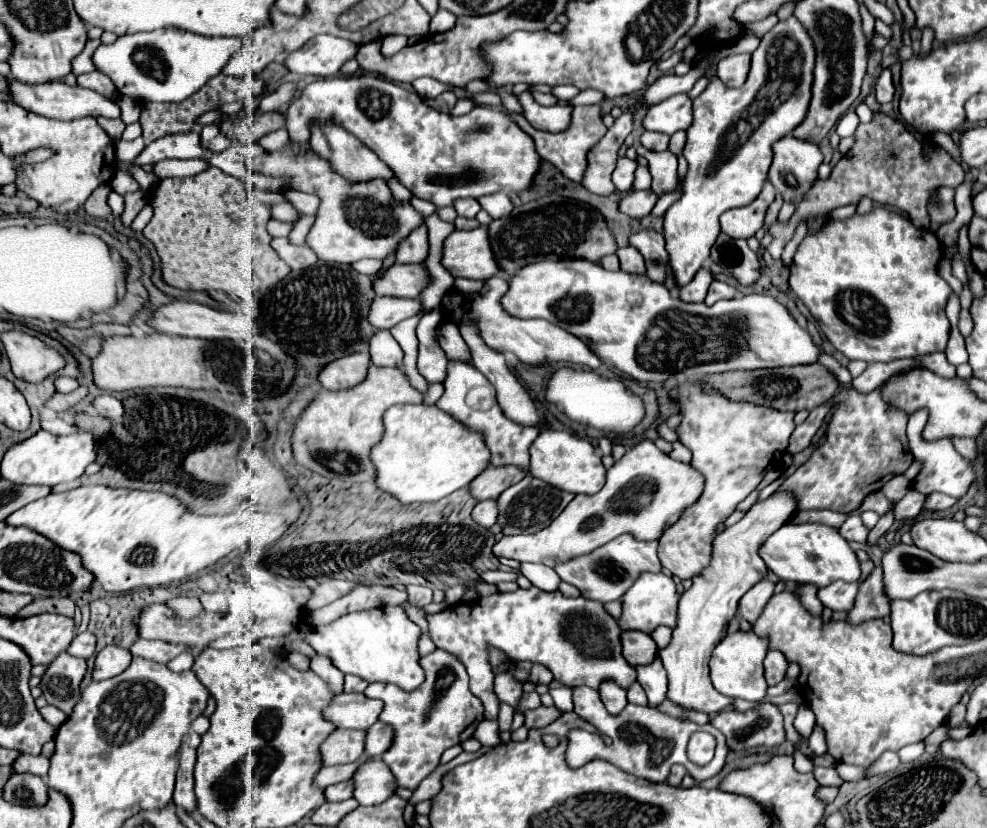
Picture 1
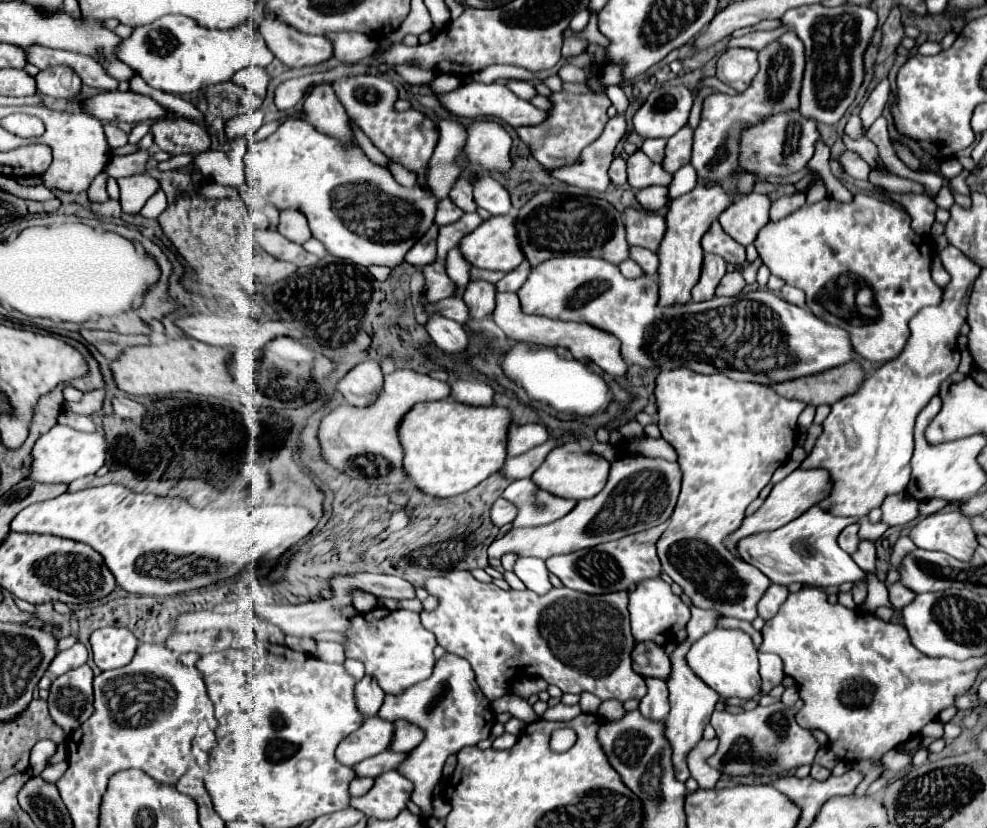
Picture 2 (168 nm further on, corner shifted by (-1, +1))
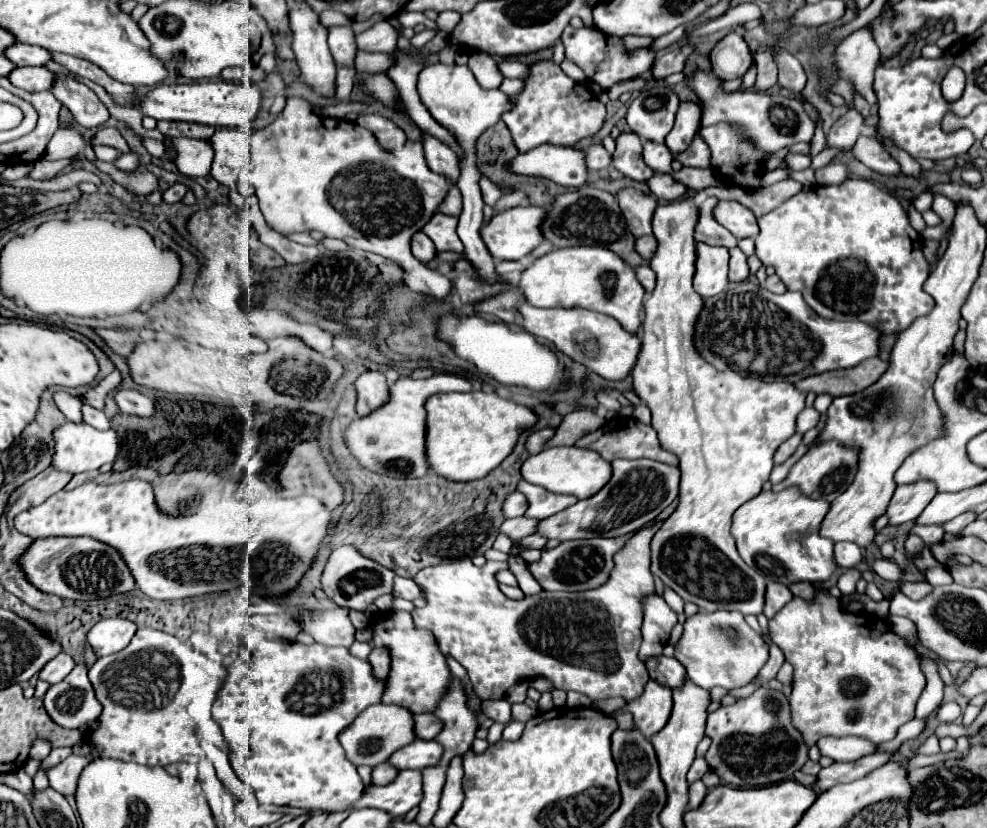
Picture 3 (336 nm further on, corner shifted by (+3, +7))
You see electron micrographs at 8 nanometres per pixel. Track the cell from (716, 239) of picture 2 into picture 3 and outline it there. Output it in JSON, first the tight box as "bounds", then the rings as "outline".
{"bounds":[694,197,736,249],"outline":[[[708,197],[700,203],[694,239],[708,241],[708,245],[724,245],[724,247],[732,249],[732,247],[736,247],[736,237],[728,229],[724,229],[720,223],[716,223],[716,219],[712,217],[712,209],[716,207],[716,203],[718,201],[714,197]]]}

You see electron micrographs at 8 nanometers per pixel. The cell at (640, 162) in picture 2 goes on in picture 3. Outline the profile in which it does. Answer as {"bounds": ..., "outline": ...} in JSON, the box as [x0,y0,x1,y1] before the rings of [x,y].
{"bounds":[612,133,654,181],"outline":[[[636,133],[618,135],[612,163],[618,171],[634,181],[648,181],[654,175],[654,171],[642,159],[642,141]]]}

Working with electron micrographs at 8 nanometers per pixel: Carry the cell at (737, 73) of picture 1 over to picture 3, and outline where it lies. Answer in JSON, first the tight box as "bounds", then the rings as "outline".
{"bounds":[710,33,754,79],"outline":[[[728,33],[714,45],[710,53],[710,63],[712,71],[720,79],[736,79],[750,69],[754,59],[744,39],[738,33]]]}

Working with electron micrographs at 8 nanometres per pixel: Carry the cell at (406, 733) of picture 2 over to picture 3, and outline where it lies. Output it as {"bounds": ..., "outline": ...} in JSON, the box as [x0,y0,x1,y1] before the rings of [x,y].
{"bounds":[414,715,442,739],"outline":[[[414,715],[416,717],[416,733],[420,739],[434,739],[442,731],[442,721],[436,715]]]}

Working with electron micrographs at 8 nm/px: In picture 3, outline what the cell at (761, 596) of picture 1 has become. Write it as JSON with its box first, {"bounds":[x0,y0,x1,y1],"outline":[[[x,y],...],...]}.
{"bounds":[764,581,794,619],"outline":[[[776,581],[766,585],[766,607],[764,607],[764,615],[768,619],[772,619],[794,595],[790,593],[790,589],[786,585],[780,585]]]}

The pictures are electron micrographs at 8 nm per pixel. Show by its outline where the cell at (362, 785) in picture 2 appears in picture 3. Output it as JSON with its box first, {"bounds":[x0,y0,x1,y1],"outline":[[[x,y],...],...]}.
{"bounds":[372,763,398,785],"outline":[[[384,763],[372,771],[372,783],[374,785],[388,785],[396,779],[396,775],[398,775],[398,769],[390,763]]]}

